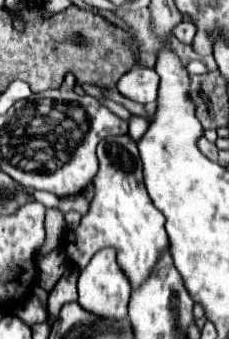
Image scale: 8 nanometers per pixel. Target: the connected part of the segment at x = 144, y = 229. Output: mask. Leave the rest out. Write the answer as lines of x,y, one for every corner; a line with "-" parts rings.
129,134
107,136
97,146
99,172
93,178
93,200
89,212
81,218
79,228
69,230
65,252
69,260
83,270
87,262
105,246
117,250
117,260
131,286
137,288
151,274
159,254
169,248
165,232
165,216
153,206
143,184
143,168
137,146

